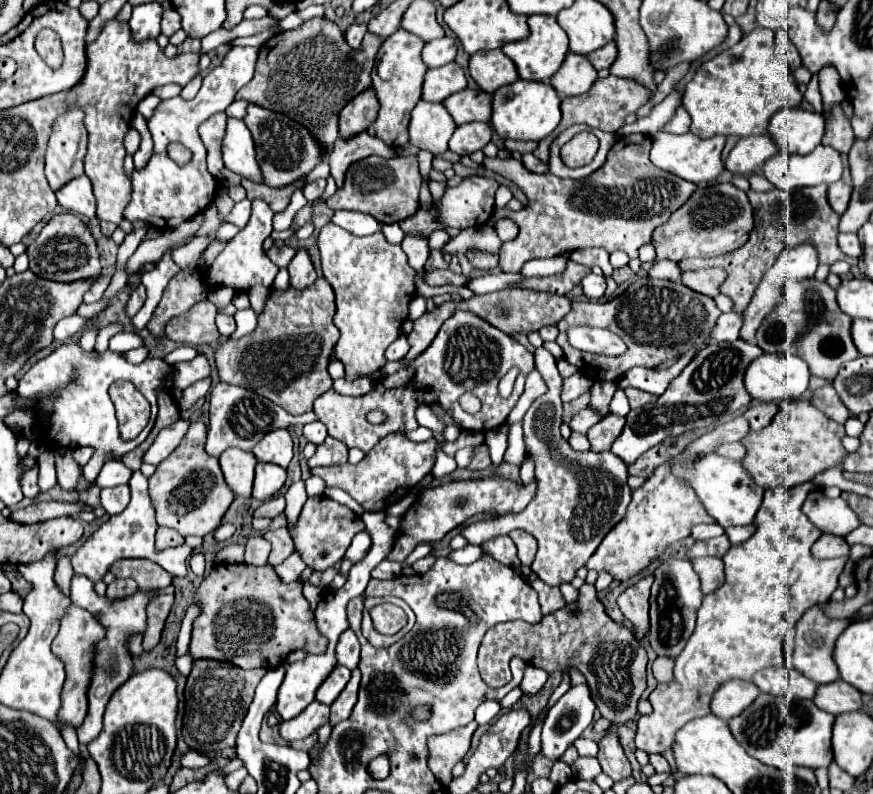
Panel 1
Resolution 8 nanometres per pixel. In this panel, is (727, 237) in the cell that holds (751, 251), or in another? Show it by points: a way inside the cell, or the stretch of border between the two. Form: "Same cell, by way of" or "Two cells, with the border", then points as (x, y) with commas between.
Two cells, with the border (677, 263), (680, 260), (690, 258), (718, 257), (743, 246), (748, 241), (750, 232), (754, 229), (756, 221), (755, 211)

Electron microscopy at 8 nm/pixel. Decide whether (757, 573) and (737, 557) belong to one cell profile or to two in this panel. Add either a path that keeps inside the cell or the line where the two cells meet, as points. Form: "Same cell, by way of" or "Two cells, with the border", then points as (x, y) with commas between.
Same cell, by way of (747, 564)

